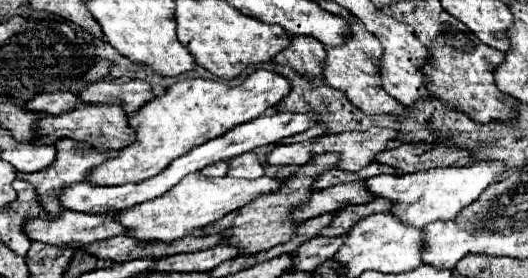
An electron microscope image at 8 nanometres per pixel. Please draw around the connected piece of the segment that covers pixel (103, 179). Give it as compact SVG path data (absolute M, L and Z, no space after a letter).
M255 70L243 78L237 86L227 86L219 80L209 78L187 78L179 80L163 96L149 100L141 106L131 118L129 124L135 128L137 138L131 146L123 148L113 160L97 166L89 172L87 182L97 186L117 186L127 182L143 182L163 168L167 168L175 158L187 154L191 148L205 144L213 138L225 134L241 122L249 122L261 114L271 112L281 100L283 94L291 90L289 81L273 70Z

